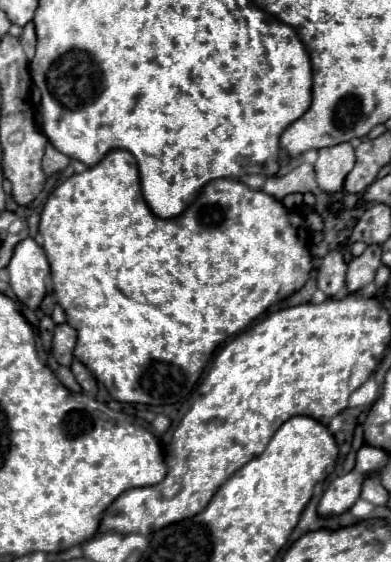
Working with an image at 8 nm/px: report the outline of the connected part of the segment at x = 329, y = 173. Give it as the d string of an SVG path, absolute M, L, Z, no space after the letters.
M340 142L318 150L318 160L314 164L316 180L320 190L334 194L342 190L346 174L354 168L354 148L350 142Z

